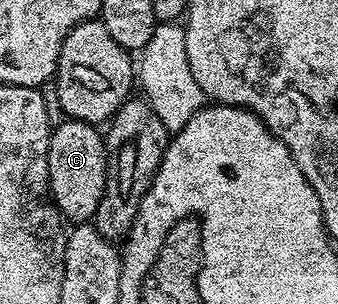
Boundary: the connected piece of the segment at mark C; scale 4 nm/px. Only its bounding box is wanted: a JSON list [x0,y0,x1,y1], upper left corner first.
[49,120,107,224]

